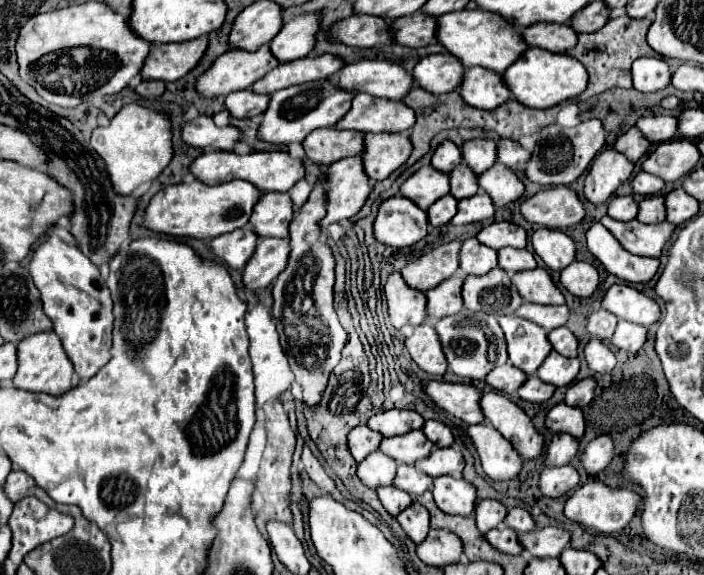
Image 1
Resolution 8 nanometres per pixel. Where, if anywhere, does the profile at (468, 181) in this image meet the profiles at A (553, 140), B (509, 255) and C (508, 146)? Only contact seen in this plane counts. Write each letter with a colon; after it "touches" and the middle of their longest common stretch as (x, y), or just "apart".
A: apart
B: apart
C: apart

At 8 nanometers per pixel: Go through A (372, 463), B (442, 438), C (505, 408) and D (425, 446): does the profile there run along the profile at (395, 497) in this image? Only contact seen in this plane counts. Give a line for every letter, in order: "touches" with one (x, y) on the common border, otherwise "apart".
A: touches (384, 486)
B: apart
C: apart
D: apart

